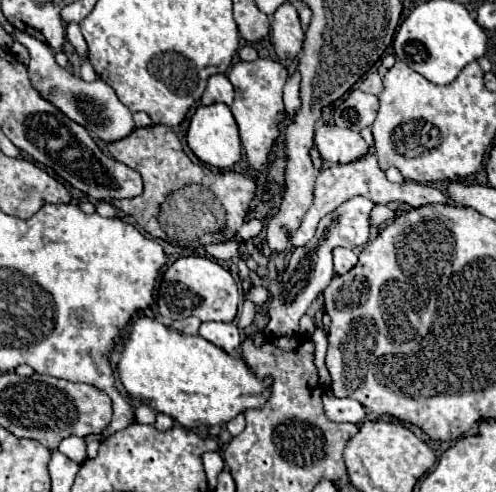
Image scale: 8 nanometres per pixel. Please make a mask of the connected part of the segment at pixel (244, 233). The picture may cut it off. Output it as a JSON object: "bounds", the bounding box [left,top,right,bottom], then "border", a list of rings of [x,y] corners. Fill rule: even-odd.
{"bounds":[227,217,263,243],"border":[[[251,217],[251,219],[247,219],[247,223],[245,223],[231,239],[227,239],[227,241],[243,243],[243,241],[247,241],[249,237],[255,237],[255,235],[261,231],[261,227],[263,227],[263,223],[261,223],[259,219],[255,219],[255,217]]]}

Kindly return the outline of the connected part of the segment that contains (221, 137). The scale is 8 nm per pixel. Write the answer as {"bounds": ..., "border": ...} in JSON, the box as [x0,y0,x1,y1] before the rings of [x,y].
{"bounds":[187,103,241,169],"border":[[[215,103],[215,105],[201,105],[197,107],[191,123],[189,123],[189,131],[187,131],[187,145],[191,147],[191,151],[207,165],[217,167],[217,169],[231,169],[241,157],[241,139],[239,139],[239,129],[237,123],[233,119],[231,109],[225,103]]]}

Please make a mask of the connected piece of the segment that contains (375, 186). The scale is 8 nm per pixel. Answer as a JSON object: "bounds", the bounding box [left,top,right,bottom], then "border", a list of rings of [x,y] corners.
{"bounds":[291,127,455,247],"border":[[[369,127],[361,129],[361,137],[365,139],[369,151],[361,157],[361,159],[355,159],[347,165],[331,165],[327,169],[323,169],[317,177],[317,185],[315,185],[315,203],[313,207],[307,211],[307,215],[303,217],[303,223],[301,227],[295,231],[295,235],[291,237],[291,247],[303,247],[307,241],[311,241],[311,237],[315,235],[315,229],[317,229],[317,223],[321,221],[323,215],[335,211],[339,205],[343,205],[345,201],[349,201],[351,197],[357,197],[357,195],[363,195],[367,199],[371,199],[373,203],[393,203],[393,201],[401,201],[401,203],[407,203],[411,207],[425,207],[425,205],[435,205],[435,203],[443,203],[443,205],[455,205],[455,201],[441,189],[437,187],[431,187],[431,185],[423,185],[423,183],[411,183],[407,181],[405,185],[397,185],[397,183],[391,183],[385,173],[381,171],[381,167],[377,165],[377,155],[373,151],[373,135]]]}

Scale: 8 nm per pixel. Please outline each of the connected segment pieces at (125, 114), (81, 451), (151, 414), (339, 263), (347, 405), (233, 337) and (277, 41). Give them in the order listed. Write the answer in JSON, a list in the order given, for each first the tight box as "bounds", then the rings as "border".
[{"bounds":[13,31,135,143],"border":[[[13,31],[13,39],[17,43],[21,43],[27,51],[29,51],[29,65],[27,65],[27,71],[29,71],[29,81],[31,81],[31,87],[45,99],[49,101],[51,105],[55,105],[63,115],[67,115],[71,121],[79,123],[81,127],[85,127],[93,137],[105,141],[105,143],[111,143],[111,141],[119,141],[119,139],[125,139],[133,129],[135,129],[135,123],[133,123],[133,115],[131,111],[127,111],[127,107],[119,101],[119,97],[115,95],[115,91],[103,83],[101,79],[95,79],[91,83],[83,81],[81,77],[69,73],[65,67],[59,67],[55,57],[53,57],[53,51],[39,39],[31,37],[29,33],[23,33],[23,31]]]},{"bounds":[59,435,87,463],"border":[[[71,435],[71,437],[63,439],[63,441],[61,441],[61,445],[59,445],[59,451],[61,451],[63,455],[67,455],[69,459],[77,461],[77,463],[83,463],[83,461],[87,459],[85,449],[87,449],[85,439],[83,439],[83,437],[75,437],[75,435]]]},{"bounds":[135,405,157,423],"border":[[[139,405],[135,409],[137,423],[155,423],[155,415],[157,415],[157,411],[151,411],[151,407],[147,407],[147,405]]]},{"bounds":[333,247,357,273],"border":[[[337,247],[333,251],[333,259],[335,259],[335,273],[347,273],[357,263],[357,255],[351,249],[343,247]]]},{"bounds":[321,391,367,425],"border":[[[325,391],[321,395],[323,401],[323,409],[325,415],[335,421],[335,423],[353,423],[353,425],[361,425],[367,417],[365,407],[359,401],[353,399],[335,399],[333,393]]]},{"bounds":[199,323,241,353],"border":[[[203,323],[199,327],[199,335],[227,353],[235,353],[241,343],[235,323]]]},{"bounds":[271,3,303,59],"border":[[[283,3],[271,23],[271,43],[279,59],[295,59],[303,49],[303,29],[299,23],[299,13],[291,3]]]}]

